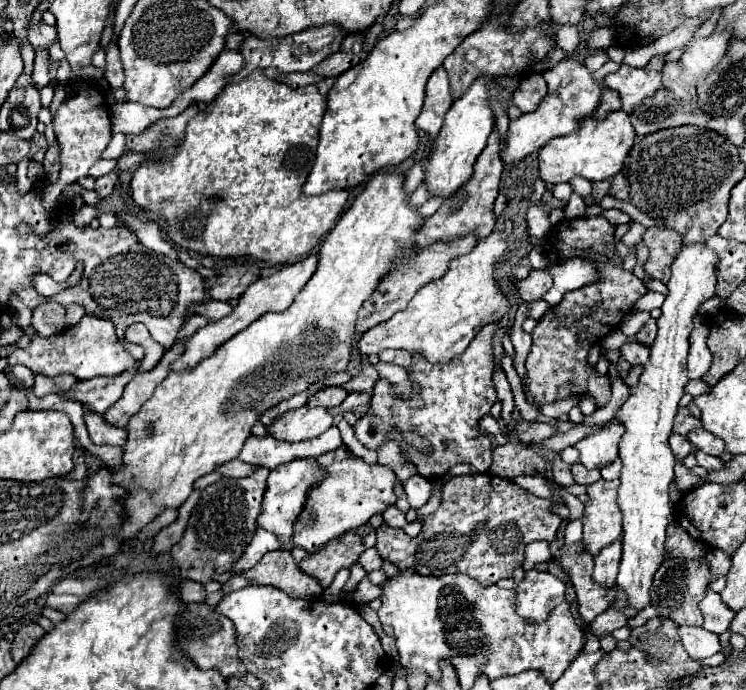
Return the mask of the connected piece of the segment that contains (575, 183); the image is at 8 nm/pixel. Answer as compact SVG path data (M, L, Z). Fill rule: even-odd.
M575 177L575 179L571 179L569 183L571 183L573 191L575 191L577 195L581 195L581 197L587 197L587 195L591 193L591 183L589 183L587 179L581 179L581 177Z

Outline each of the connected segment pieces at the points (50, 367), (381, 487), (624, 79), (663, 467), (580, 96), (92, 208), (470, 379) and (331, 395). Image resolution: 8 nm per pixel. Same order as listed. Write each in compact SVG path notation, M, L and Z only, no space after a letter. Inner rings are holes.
M85 315L75 327L57 333L55 337L33 337L31 345L27 349L15 349L9 355L9 365L25 365L29 367L33 373L41 373L47 377L55 377L55 375L73 375L77 379L91 379L91 377L117 377L123 371L131 371L137 369L139 373L151 371L161 357L149 357L149 353L145 355L143 361L133 361L129 353L125 353L125 349L121 347L121 343L117 341L115 329L111 321L105 319L97 319L91 315Z
M337 449L317 457L317 461L327 469L325 479L309 491L307 503L295 521L295 533L291 537L293 547L303 547L307 553L317 553L331 539L365 525L371 515L383 513L389 505L395 503L393 485L397 477L389 467L383 465L365 465L361 459L351 459L345 449Z
M665 55L653 57L643 69L621 65L617 73L611 73L603 79L603 85L619 91L625 113L631 113L635 107L643 103L643 99L653 97L655 91L661 87L663 57Z
M687 243L681 247L671 265L671 279L667 283L669 295L665 297L661 317L657 319L659 333L651 345L649 365L645 365L637 389L631 391L629 399L613 417L613 421L625 427L625 435L619 441L619 459L623 461L619 487L619 507L623 513L623 559L617 585L625 589L629 605L635 609L643 609L649 603L649 587L657 567L663 561L661 553L667 539L665 529L675 519L673 503L669 499L669 485L673 481L675 467L669 437L673 433L673 419L679 409L679 399L685 395L683 387L689 381L685 373L689 333L701 303L715 295L717 265L719 257L711 247L707 247L707 243Z
M563 59L553 69L543 73L547 81L547 95L541 101L539 109L535 113L525 113L519 119L509 123L509 137L505 147L505 165L513 165L521 161L525 155L539 151L547 145L549 139L569 135L581 127L581 123L591 117L601 101L603 87L599 81L593 79L593 73L577 59Z
M85 204L76 215L73 215L73 221L78 227L88 227L91 221L97 217L97 205Z
M479 333L469 347L453 357L449 363L429 363L421 353L413 353L409 381L413 385L413 397L403 399L393 393L393 385L379 379L373 387L373 399L369 411L355 423L357 439L369 447L379 449L385 441L395 441L409 463L417 467L417 473L435 479L443 477L453 465L469 463L479 471L487 471L491 465L489 435L479 429L479 419L491 411L497 393L493 385L495 357L493 339L487 333ZM405 433L417 433L431 443L431 451L423 453L405 441Z
M325 387L319 393L315 393L313 397L309 397L309 405L321 405L321 407L339 407L345 397L347 397L347 389L345 387Z

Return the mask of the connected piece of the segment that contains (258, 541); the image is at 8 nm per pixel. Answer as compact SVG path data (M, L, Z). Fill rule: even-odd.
M257 529L251 543L247 545L241 561L237 561L237 565L233 565L233 573L241 573L241 571L247 571L251 569L253 565L259 563L259 559L269 553L269 551L277 551L281 547L281 541L277 535L273 535L271 531L267 529Z

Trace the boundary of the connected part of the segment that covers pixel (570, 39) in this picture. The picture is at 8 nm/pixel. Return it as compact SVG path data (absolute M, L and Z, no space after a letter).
M563 25L557 33L557 45L561 47L567 54L572 54L580 43L577 27L571 25Z

